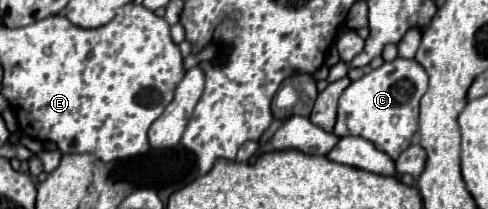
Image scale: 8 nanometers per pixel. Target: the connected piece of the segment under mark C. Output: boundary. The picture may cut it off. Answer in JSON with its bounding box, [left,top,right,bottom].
[333,57,427,159]

